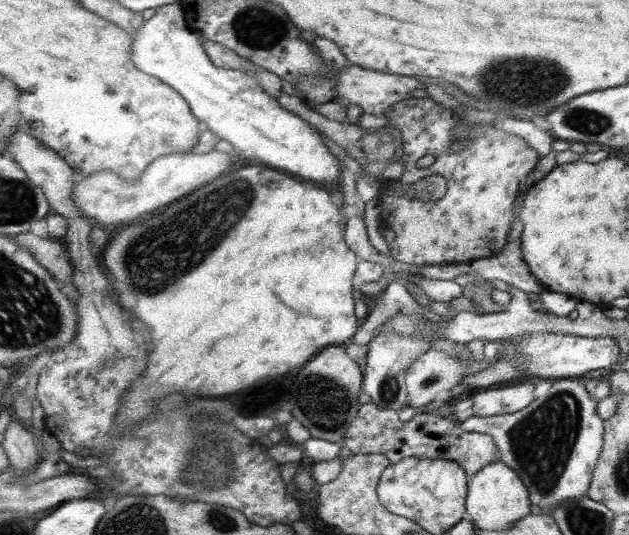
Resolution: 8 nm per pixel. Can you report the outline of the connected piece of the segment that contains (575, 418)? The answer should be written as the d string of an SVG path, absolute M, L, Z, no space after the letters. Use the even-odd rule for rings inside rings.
M572 378L553 382L546 396L534 399L526 408L512 414L496 416L474 416L459 423L462 430L489 434L499 450L499 460L512 468L528 489L531 504L536 504L544 514L571 498L580 498L587 494L593 470L603 447L605 421L596 411L597 402L590 397L584 382Z

